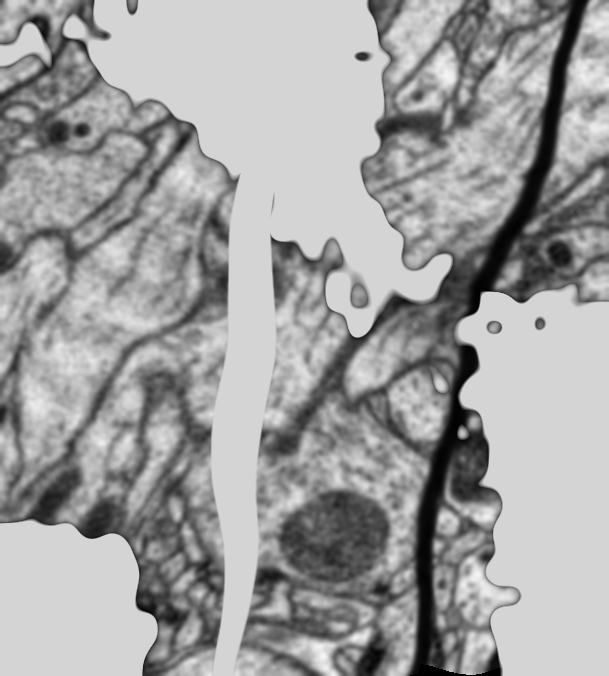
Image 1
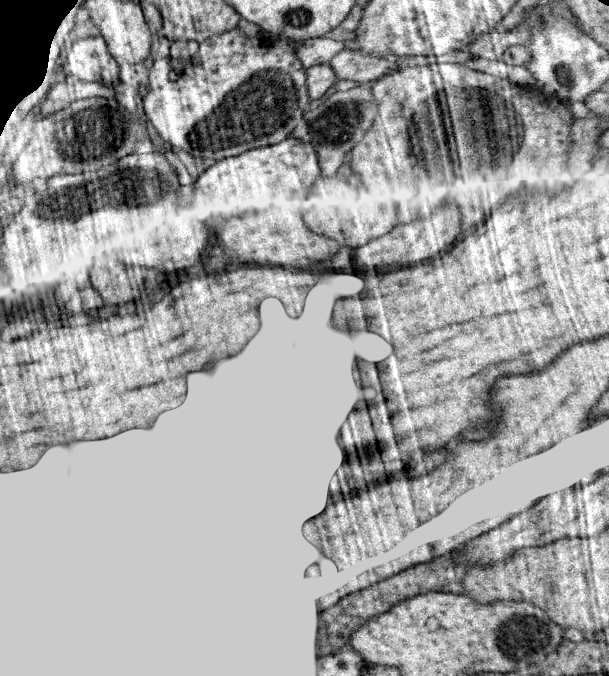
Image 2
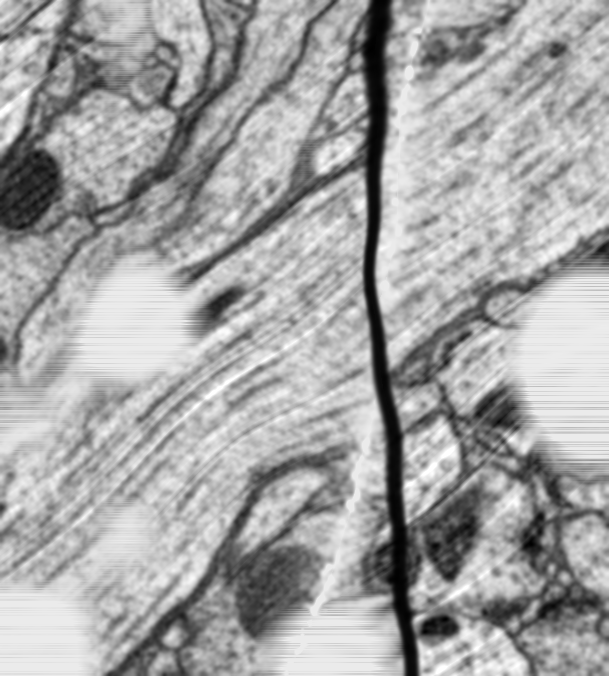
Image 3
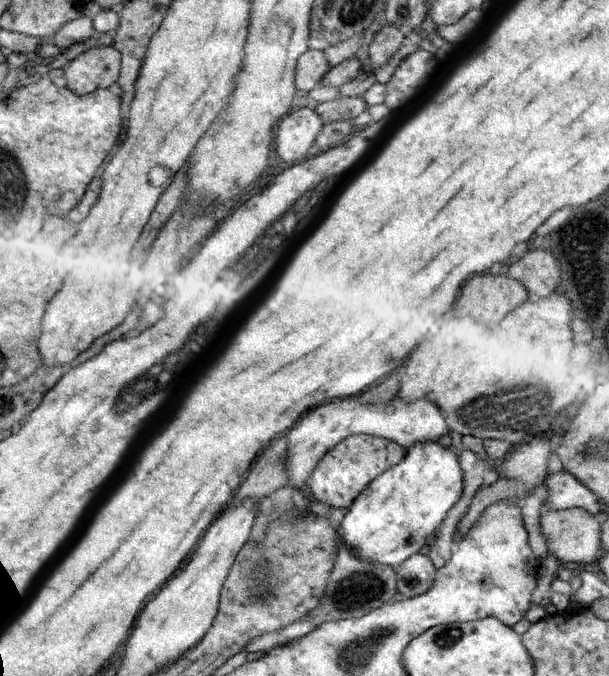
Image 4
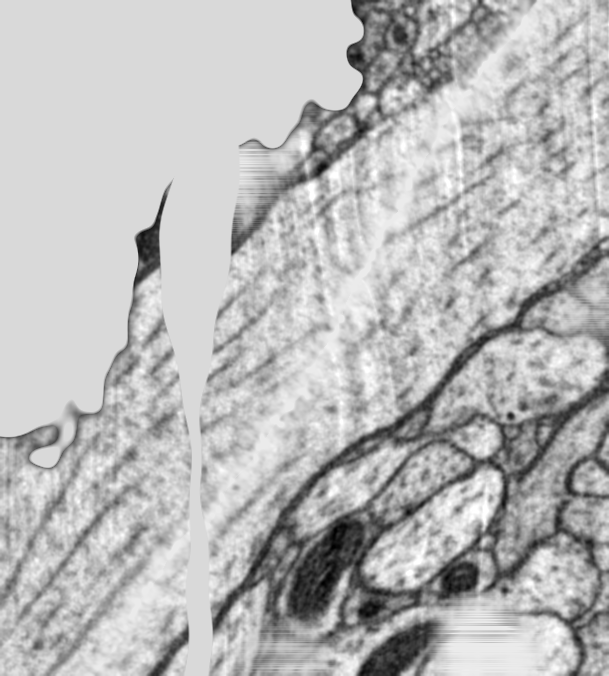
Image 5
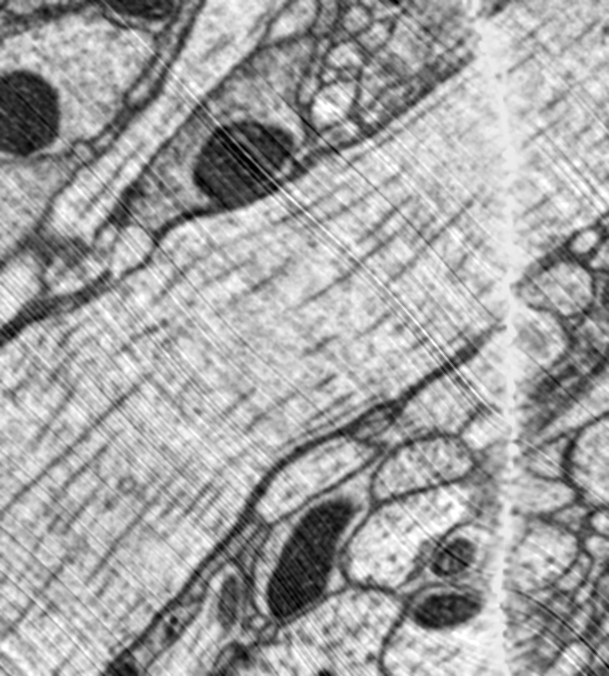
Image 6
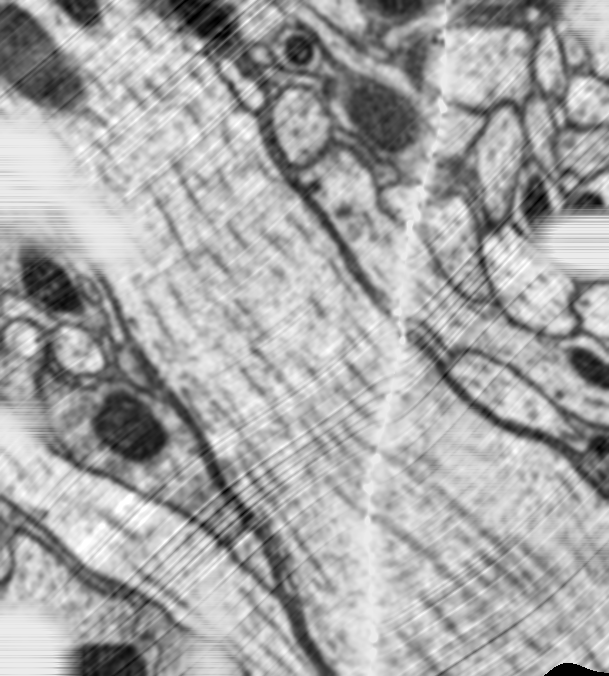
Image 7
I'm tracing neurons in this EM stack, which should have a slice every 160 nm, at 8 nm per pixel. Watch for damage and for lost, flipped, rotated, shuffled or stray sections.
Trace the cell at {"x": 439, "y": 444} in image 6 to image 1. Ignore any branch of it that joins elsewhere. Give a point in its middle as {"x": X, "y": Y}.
{"x": 424, "y": 407}

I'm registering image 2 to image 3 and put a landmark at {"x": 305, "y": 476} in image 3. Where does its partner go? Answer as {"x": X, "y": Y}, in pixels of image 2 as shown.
{"x": 415, "y": 233}

